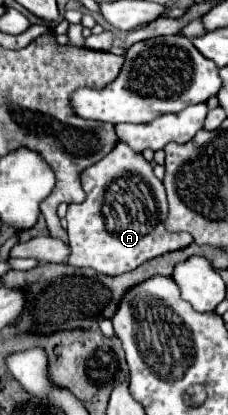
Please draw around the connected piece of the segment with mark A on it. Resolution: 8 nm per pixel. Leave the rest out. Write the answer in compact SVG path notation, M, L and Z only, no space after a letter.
M117 144L111 154L89 166L81 174L81 186L87 194L85 202L69 204L65 216L69 224L71 266L117 276L135 270L155 256L185 248L193 242L187 232L171 234L165 230L169 208L163 182L153 174L153 166L143 158L143 154L129 150L129 146Z

